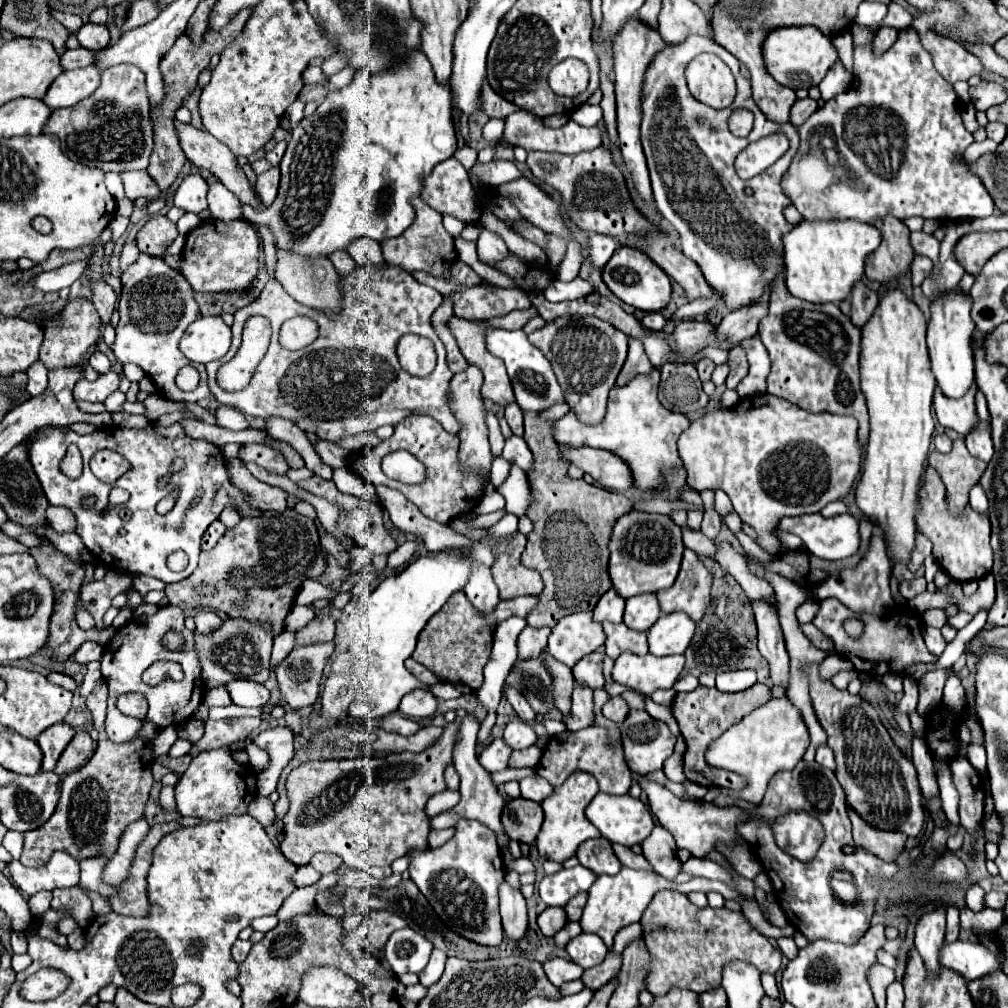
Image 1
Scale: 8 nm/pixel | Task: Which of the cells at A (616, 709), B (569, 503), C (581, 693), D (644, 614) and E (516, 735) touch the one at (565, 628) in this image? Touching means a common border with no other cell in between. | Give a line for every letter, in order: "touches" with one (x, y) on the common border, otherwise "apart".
A: apart
B: touches (571, 613)
C: apart
D: apart
E: apart

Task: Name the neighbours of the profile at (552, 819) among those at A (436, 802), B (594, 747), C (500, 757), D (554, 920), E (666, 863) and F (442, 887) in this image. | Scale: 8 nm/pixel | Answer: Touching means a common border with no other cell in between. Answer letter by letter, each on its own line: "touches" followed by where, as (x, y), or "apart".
A: apart
B: touches (583, 771)
C: apart
D: apart
E: apart
F: apart

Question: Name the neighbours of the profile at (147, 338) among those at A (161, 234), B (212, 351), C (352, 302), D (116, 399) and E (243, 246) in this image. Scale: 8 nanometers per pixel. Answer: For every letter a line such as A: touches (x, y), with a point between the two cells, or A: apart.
A: touches (151, 255)
B: touches (181, 350)
C: touches (207, 380)
D: apart
E: touches (186, 280)

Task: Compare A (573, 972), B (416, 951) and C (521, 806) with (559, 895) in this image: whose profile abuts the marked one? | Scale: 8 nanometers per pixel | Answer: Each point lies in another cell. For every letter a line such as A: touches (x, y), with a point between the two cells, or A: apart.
A: apart
B: apart
C: apart

